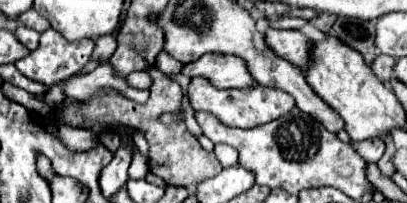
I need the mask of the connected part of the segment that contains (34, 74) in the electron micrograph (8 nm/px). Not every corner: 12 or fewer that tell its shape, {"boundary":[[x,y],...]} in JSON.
{"boundary":[[56,31],[18,59],[28,79],[52,85],[90,61],[94,41]]}

